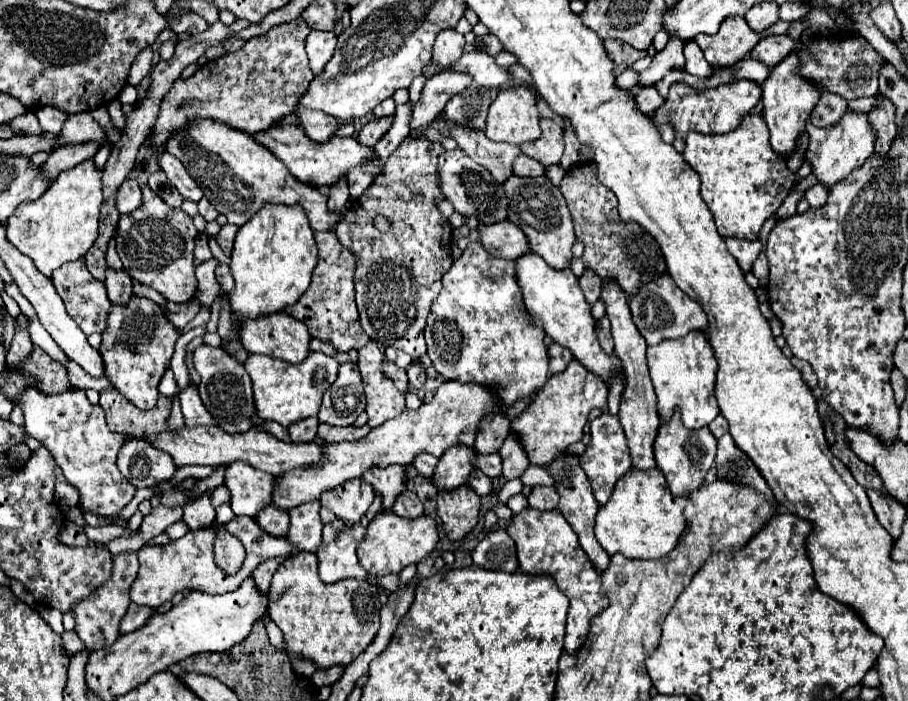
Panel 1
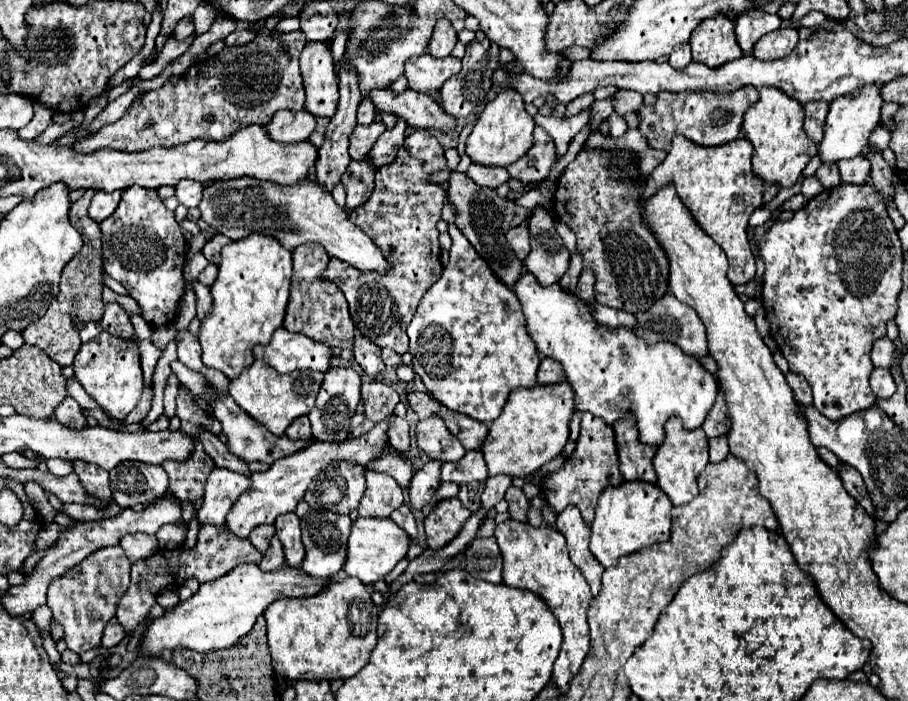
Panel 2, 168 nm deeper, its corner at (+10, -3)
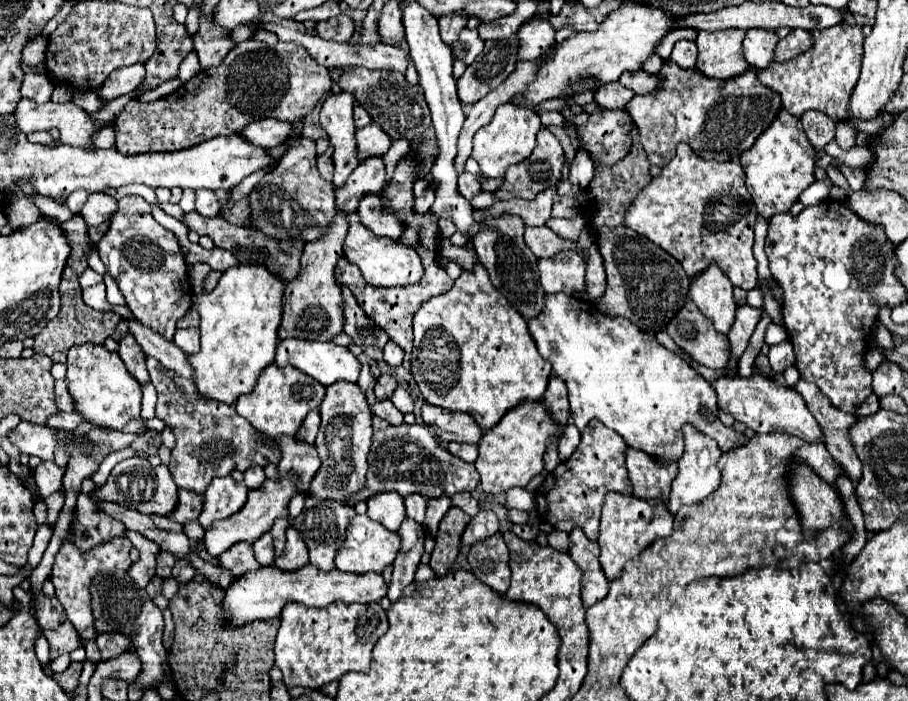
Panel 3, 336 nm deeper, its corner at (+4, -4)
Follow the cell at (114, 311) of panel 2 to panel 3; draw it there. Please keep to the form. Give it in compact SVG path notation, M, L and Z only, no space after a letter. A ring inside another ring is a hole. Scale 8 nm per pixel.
M125 333L119 341L119 357L123 359L123 363L127 365L127 369L135 375L135 379L145 385L149 381L149 373L145 367L145 353L141 349L141 345L135 341L135 337L131 333Z

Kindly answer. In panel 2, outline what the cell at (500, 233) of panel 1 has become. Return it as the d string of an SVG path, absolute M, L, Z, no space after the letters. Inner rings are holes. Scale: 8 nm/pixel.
M521 224L517 228L511 228L507 232L507 242L511 244L511 248L515 250L517 258L519 260L525 260L525 256L529 254L531 250L531 244L529 244L529 226L527 224Z

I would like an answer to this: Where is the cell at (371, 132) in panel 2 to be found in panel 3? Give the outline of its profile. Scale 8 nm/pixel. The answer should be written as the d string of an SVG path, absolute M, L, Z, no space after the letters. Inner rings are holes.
M369 123L363 129L355 131L357 141L357 157L359 161L371 157L371 155L385 155L391 147L391 137L375 123Z

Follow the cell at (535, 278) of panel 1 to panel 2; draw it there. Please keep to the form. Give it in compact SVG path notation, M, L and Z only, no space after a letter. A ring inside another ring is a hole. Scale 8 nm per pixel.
M529 272L523 274L523 278L515 284L513 290L521 302L523 316L527 320L527 334L533 338L537 350L563 366L567 382L575 392L575 412L591 412L603 418L609 426L629 412L635 418L639 440L651 446L659 446L661 440L665 440L663 426L675 414L683 418L687 430L695 430L705 422L717 398L717 382L693 356L683 354L681 348L673 344L657 342L651 346L645 344L645 340L635 336L631 330L613 330L599 324L593 318L591 308L585 302L581 302L575 294L563 290L559 284L541 288L535 276Z

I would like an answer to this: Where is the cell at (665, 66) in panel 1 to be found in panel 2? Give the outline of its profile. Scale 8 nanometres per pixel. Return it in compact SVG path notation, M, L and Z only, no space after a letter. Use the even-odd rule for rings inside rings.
M611 98L593 102L593 104L591 104L591 118L589 118L589 126L591 126L589 134L599 132L601 122L603 122L603 120L605 120L605 118L607 118L611 112L613 112L613 102L611 102Z

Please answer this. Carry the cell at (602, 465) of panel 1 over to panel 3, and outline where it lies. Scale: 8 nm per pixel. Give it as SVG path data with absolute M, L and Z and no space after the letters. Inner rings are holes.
M593 419L583 429L581 443L575 449L575 453L567 461L559 463L555 471L537 489L535 507L537 507L539 519L549 521L555 529L561 529L567 533L575 525L579 525L591 541L597 541L599 517L601 517L605 495L609 491L617 491L625 495L633 493L629 477L627 477L627 469L625 469L625 449L627 449L627 443L619 433L607 429L601 421Z

